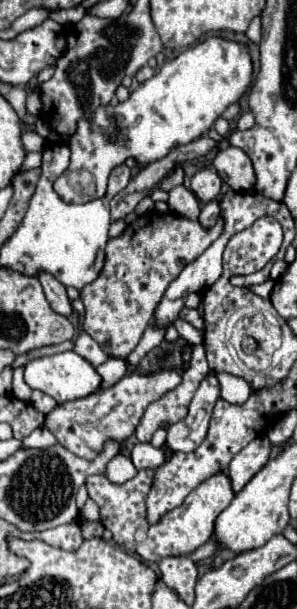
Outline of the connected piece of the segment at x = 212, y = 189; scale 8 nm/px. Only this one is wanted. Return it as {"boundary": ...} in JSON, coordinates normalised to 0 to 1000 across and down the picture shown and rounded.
{"boundary":[[[687,276],[687,279],[660,282],[653,292],[640,296],[640,312],[687,335],[734,325],[741,309],[747,309],[747,296],[741,296],[741,289],[727,286],[721,276]]]}

